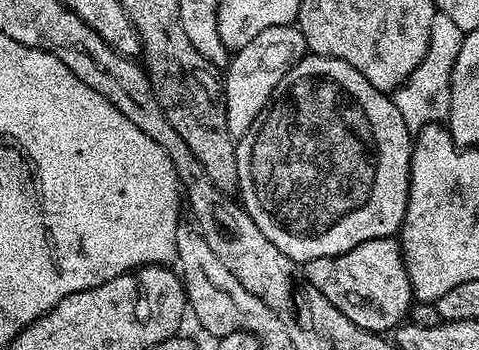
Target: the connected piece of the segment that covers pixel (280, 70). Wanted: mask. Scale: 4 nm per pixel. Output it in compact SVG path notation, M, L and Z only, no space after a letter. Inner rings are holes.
M279 25L278 27L266 27L259 35L254 35L246 47L235 50L222 73L222 88L224 90L224 110L226 111L226 127L233 139L244 137L254 127L254 123L260 120L264 110L268 107L268 100L272 93L282 83L285 75L292 70L297 63L308 53L308 44L302 35L302 31L295 25Z

